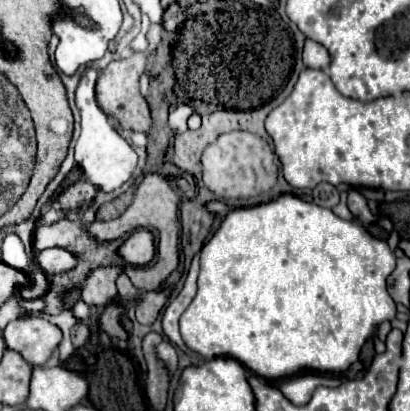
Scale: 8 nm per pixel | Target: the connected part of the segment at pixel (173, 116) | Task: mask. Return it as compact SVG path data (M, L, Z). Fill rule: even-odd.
M179 104L173 112L169 112L169 126L173 132L185 132L187 130L187 118L193 114L193 106L189 104Z

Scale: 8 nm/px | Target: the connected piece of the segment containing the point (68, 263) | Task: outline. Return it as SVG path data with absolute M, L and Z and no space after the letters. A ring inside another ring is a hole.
M47 248L45 252L35 254L35 264L47 274L53 276L57 272L67 272L77 266L77 254L67 248Z

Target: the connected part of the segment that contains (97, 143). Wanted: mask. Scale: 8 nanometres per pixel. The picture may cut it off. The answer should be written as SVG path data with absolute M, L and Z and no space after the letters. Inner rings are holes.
M87 66L79 72L75 102L77 102L79 114L81 114L81 136L75 144L75 162L85 172L87 182L91 182L97 190L111 192L111 190L123 186L131 178L131 174L135 170L135 164L137 164L137 154L133 152L129 142L125 142L125 138L121 138L117 134L117 130L109 124L109 118L97 106L95 80L97 80L97 70L95 68Z

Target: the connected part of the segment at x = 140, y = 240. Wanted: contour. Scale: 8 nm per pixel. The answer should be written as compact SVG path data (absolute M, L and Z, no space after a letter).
M139 228L135 232L131 232L121 246L115 250L115 254L119 258L123 258L125 264L133 264L133 266L145 266L153 260L155 256L155 246L153 246L153 234L145 228Z

